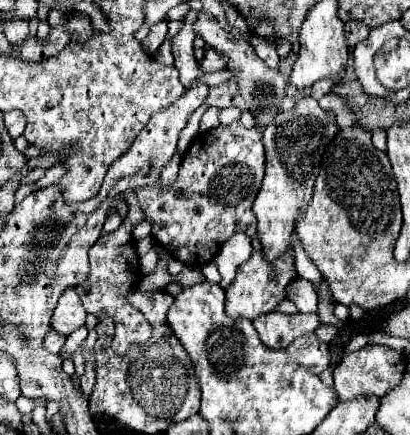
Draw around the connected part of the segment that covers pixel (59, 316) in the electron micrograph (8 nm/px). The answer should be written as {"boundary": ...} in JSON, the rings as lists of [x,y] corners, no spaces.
{"boundary":[[[73,287],[65,289],[59,297],[59,303],[53,311],[53,317],[51,317],[51,327],[57,331],[57,333],[63,333],[63,335],[69,335],[73,333],[75,329],[79,329],[83,323],[85,323],[85,309],[81,305],[81,299],[79,295],[75,293]]]}

